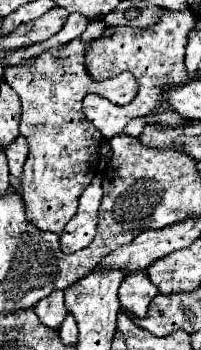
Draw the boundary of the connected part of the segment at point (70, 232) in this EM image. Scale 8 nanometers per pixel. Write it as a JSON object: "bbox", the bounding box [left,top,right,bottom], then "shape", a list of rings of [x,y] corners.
{"bbox":[61,174,101,254],"shape":[[[95,174],[89,188],[79,198],[79,210],[77,214],[67,222],[63,234],[61,234],[61,250],[65,254],[73,254],[85,246],[91,244],[95,238],[97,228],[97,210],[101,202],[101,174]]]}

